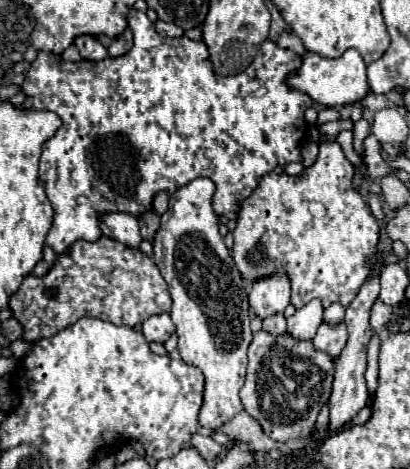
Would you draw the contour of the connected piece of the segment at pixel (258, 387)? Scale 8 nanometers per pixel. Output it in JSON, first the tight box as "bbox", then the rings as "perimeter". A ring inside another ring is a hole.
{"bbox":[241,331,333,443],"perimeter":[[[259,331],[249,347],[247,381],[241,389],[243,409],[279,443],[307,437],[317,421],[319,409],[329,401],[333,363],[327,353],[315,351],[311,341],[297,341],[287,333],[273,337]]]}

